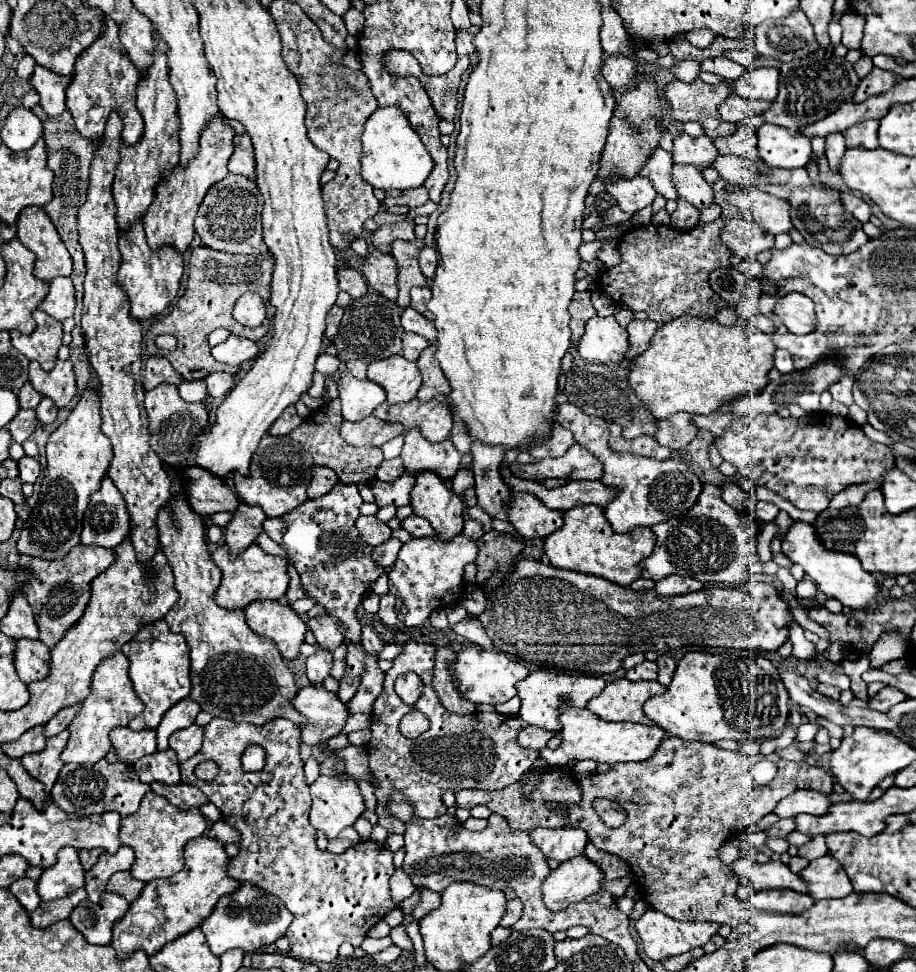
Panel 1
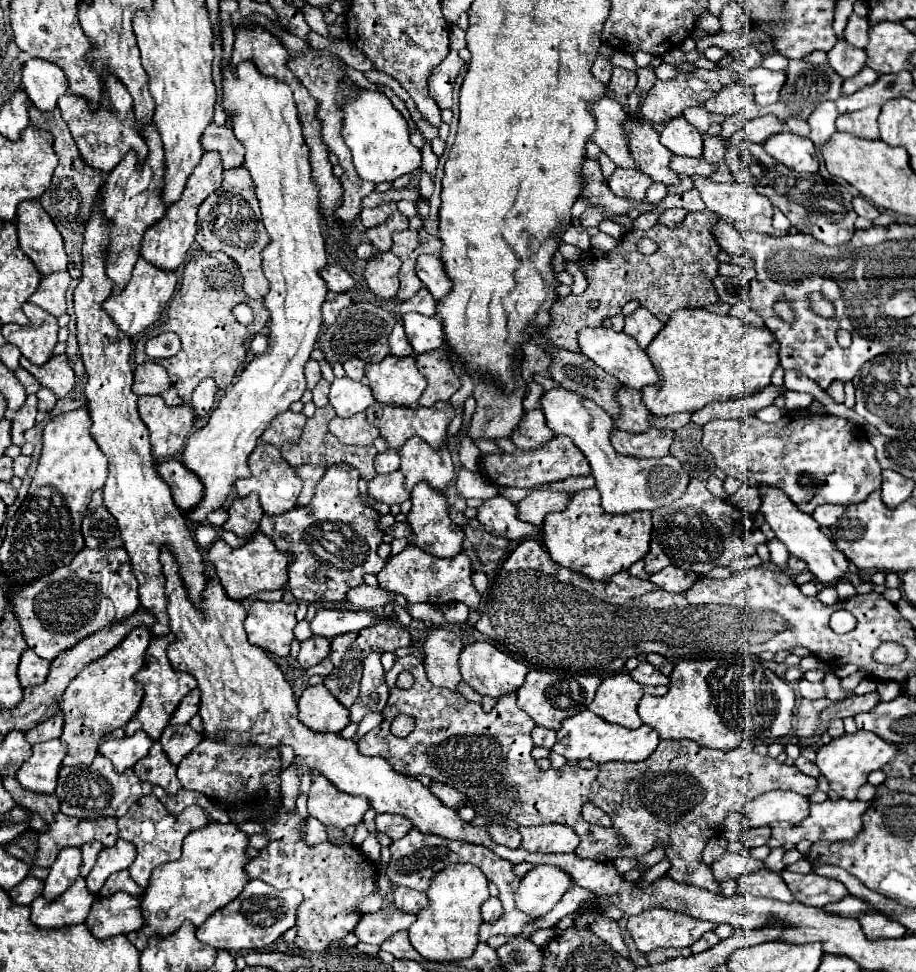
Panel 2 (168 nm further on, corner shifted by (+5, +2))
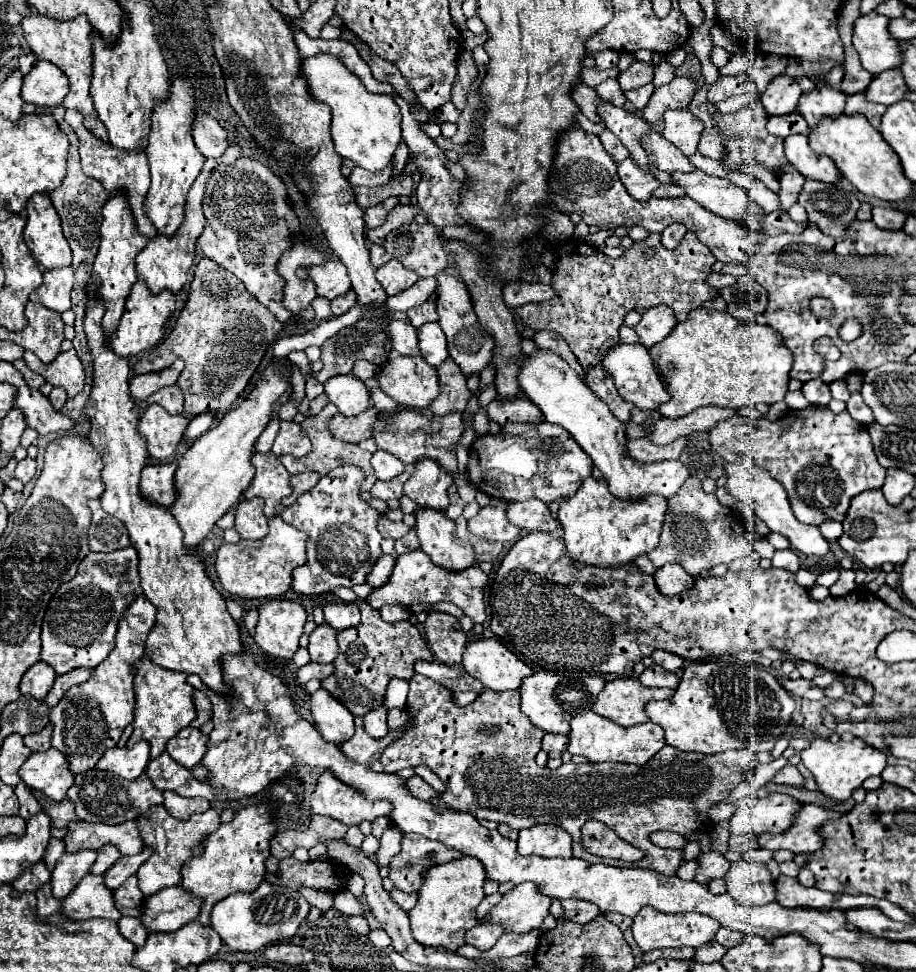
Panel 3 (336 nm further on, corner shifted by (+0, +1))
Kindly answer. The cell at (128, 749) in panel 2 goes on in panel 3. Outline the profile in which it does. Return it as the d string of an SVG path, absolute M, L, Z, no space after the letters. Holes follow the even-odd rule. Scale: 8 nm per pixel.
M141 740L133 748L111 748L103 754L99 764L95 764L97 770L113 772L125 780L135 780L143 774L149 762L149 748L147 742Z

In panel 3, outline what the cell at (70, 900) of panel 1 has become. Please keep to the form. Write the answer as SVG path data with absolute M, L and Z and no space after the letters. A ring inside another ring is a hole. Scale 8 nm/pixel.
M87 874L75 892L63 900L55 900L51 894L51 884L43 884L37 894L37 914L41 918L61 912L73 920L89 918L111 918L119 920L121 912L113 904L113 892L103 884L103 876Z

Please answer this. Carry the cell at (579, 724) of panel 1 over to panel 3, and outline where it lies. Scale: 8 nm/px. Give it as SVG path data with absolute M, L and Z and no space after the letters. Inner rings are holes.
M585 710L583 714L571 720L569 732L569 754L581 754L589 762L623 762L623 764L639 764L643 766L665 746L663 728L653 722L643 722L637 726L623 728L609 718L601 718L593 710Z

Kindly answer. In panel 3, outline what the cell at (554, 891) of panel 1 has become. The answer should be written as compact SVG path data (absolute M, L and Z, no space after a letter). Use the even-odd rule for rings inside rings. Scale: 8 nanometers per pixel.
M523 882L503 894L503 900L491 908L485 922L499 924L509 934L527 934L541 926L543 918L549 914L551 902L553 900L541 894L535 884Z

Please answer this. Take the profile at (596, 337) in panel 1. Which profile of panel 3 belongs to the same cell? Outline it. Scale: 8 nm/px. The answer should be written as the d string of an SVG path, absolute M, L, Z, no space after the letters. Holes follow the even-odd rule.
M619 344L619 346L609 350L609 354L603 360L603 366L615 378L615 384L617 384L617 390L619 390L621 398L635 404L639 410L643 410L643 412L653 412L655 410L657 412L659 406L669 400L669 394L667 394L665 386L661 384L661 380L657 376L657 370L653 366L653 360L651 360L645 346L641 346L641 344Z

